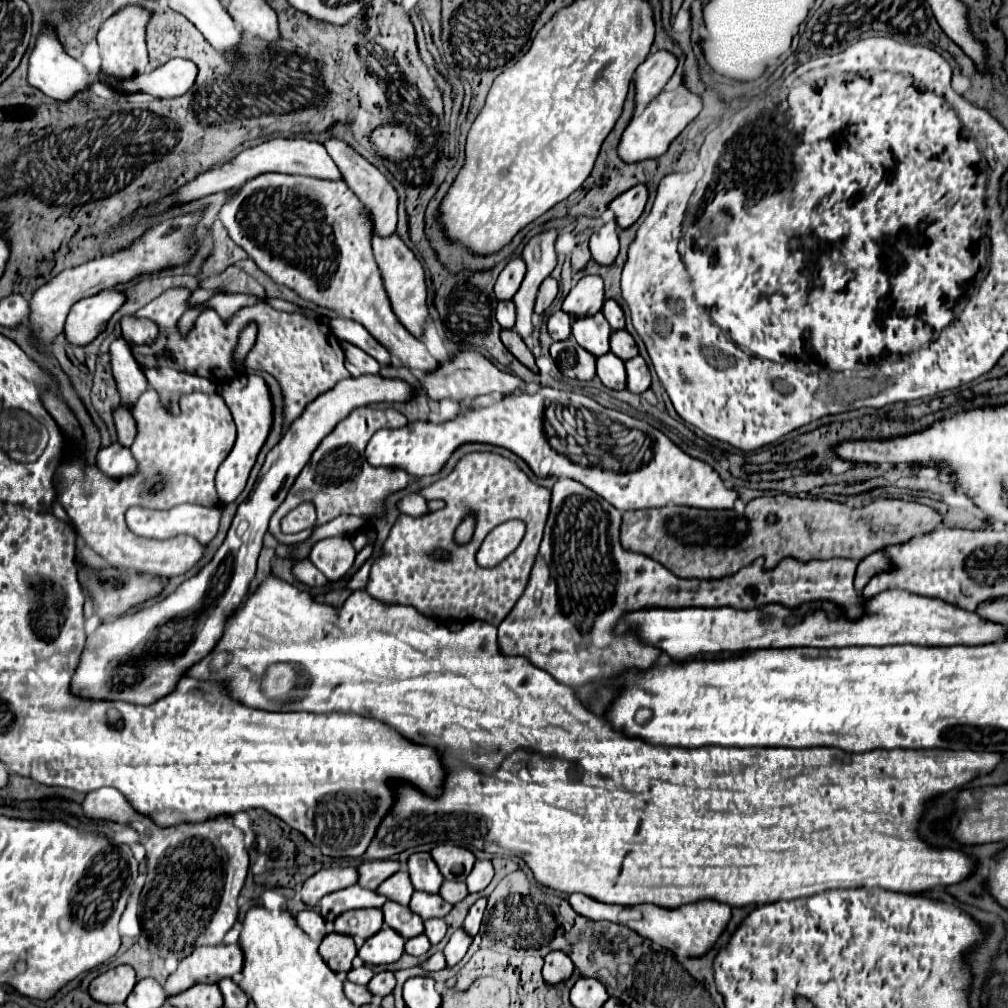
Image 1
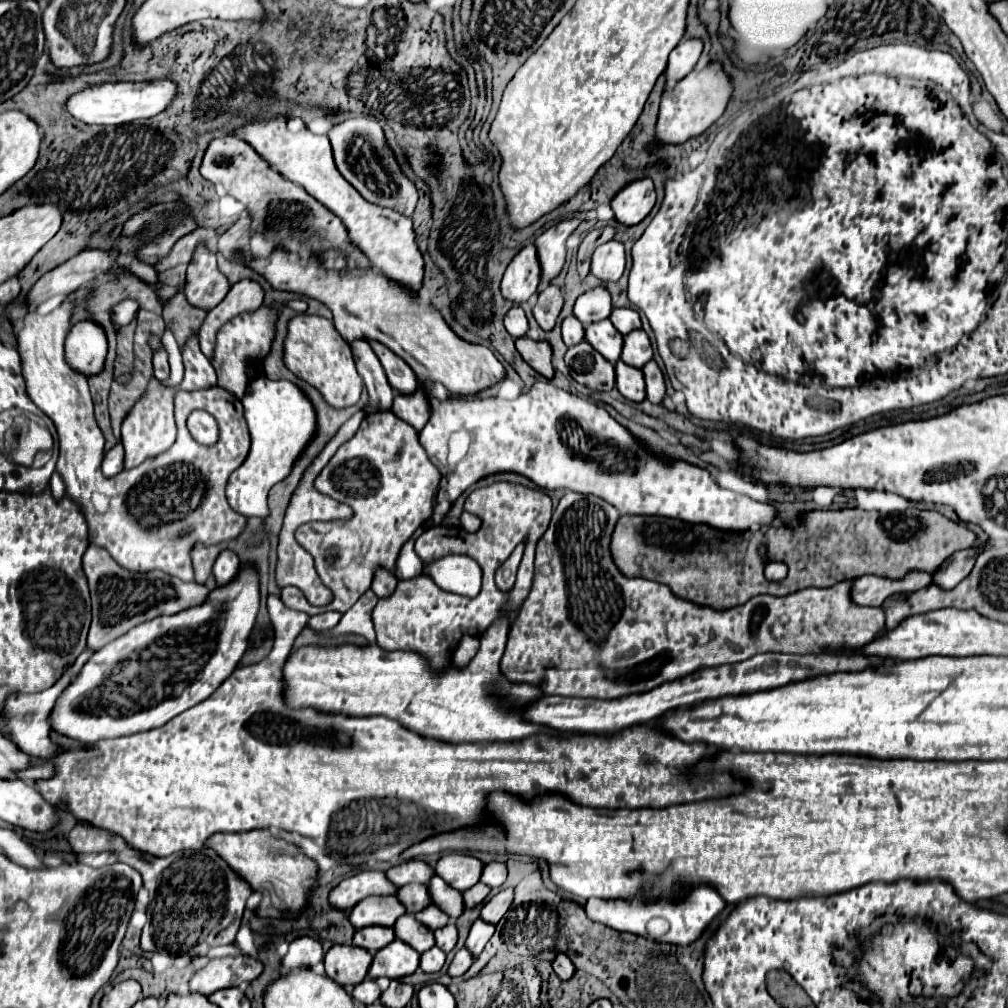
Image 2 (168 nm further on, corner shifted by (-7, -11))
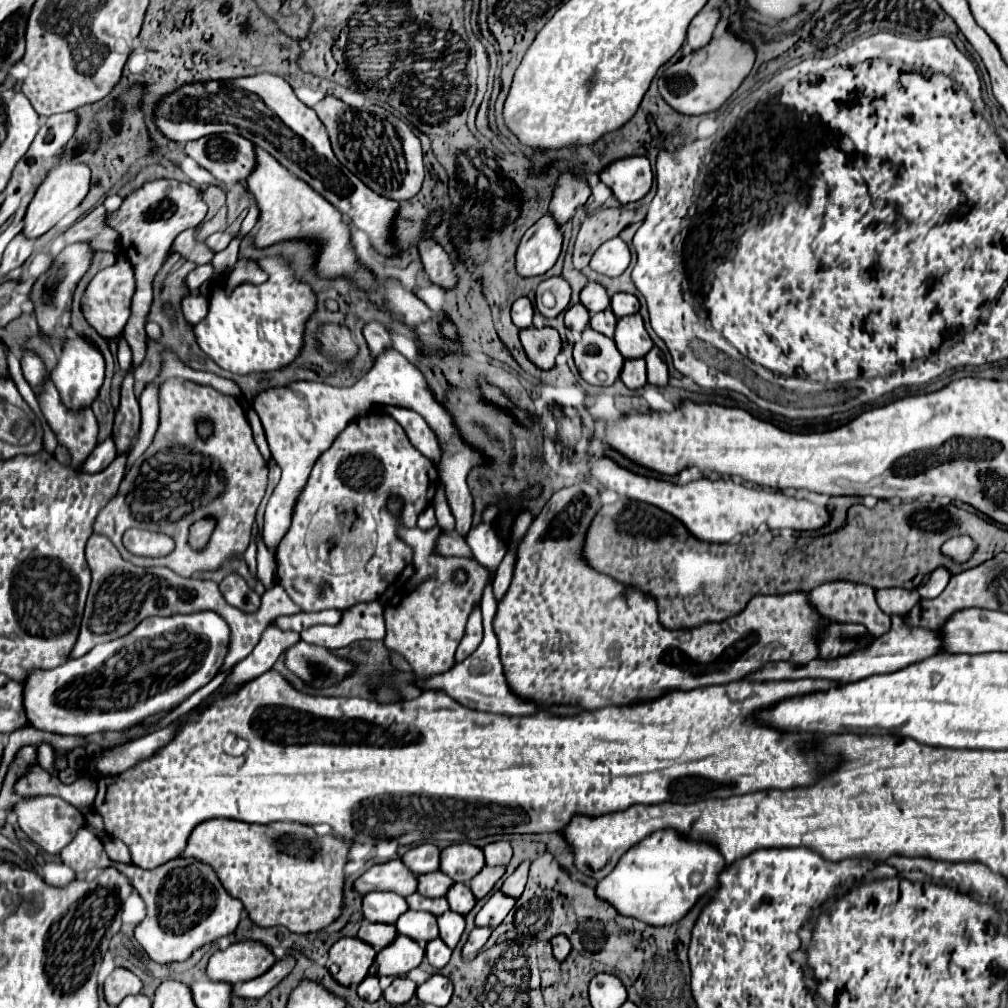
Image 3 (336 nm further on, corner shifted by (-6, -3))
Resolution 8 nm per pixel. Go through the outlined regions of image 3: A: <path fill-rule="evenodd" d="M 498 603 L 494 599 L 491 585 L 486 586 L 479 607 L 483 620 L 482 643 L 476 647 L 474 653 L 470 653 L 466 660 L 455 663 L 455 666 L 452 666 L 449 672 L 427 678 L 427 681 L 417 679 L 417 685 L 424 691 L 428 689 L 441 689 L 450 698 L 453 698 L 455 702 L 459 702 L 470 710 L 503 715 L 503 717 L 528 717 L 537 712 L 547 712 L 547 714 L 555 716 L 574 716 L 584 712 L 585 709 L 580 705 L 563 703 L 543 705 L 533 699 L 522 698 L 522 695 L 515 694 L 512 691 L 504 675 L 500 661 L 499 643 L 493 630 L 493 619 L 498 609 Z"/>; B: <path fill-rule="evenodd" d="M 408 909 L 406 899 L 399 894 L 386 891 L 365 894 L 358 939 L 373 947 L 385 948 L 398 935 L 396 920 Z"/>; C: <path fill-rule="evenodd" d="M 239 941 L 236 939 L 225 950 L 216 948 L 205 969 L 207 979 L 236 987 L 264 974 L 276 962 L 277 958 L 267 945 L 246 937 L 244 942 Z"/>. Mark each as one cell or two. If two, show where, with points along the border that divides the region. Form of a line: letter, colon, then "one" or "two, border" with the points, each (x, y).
A: one
B: two, border (361, 918), (373, 922), (394, 924)
C: one

